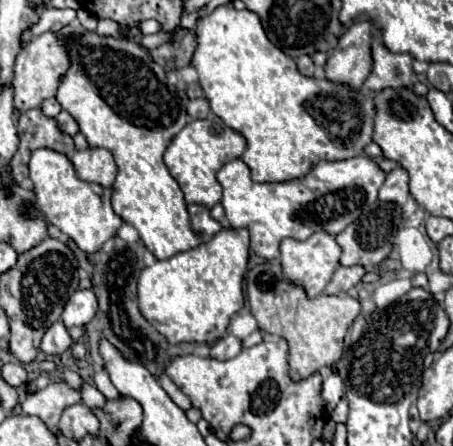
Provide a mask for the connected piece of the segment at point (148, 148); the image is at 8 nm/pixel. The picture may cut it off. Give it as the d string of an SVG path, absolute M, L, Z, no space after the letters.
M80 32L78 38L70 38L68 58L70 68L66 70L66 74L60 76L56 100L78 122L80 132L88 140L88 146L106 148L112 152L118 166L116 182L112 186L114 212L138 230L144 246L152 250L158 260L166 260L178 252L190 250L200 244L202 236L196 236L196 232L192 232L192 226L188 224L184 194L162 160L168 142L188 122L182 98L176 94L176 86L168 82L164 68L156 64L150 52L132 38L100 36L96 32Z

